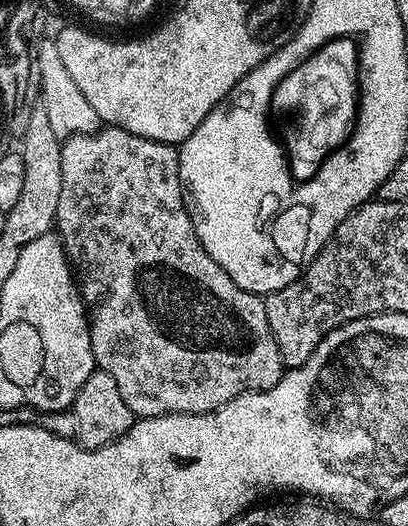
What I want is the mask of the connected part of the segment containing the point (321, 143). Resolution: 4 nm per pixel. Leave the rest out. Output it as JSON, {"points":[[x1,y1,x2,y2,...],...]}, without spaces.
{"points":[[351,36,334,37,325,45,316,48,309,57,293,64,284,74,282,83,278,83,272,93,271,108,275,112,277,109,280,113,296,113,296,142,293,143,292,149,290,145,290,157,293,162,304,161,307,157,323,158,348,140,358,112,359,67,360,51,357,42]]}

